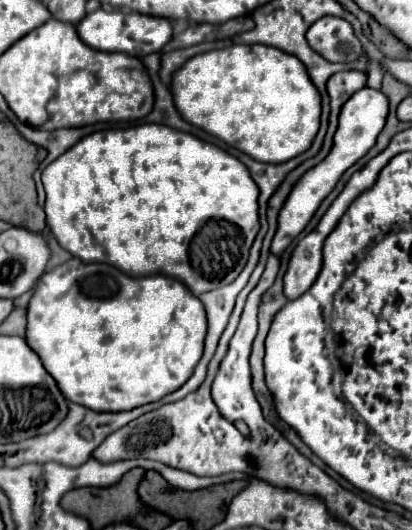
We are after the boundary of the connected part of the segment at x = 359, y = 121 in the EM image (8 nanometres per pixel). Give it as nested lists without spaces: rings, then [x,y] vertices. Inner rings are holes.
[[[361,88],[343,104],[341,114],[339,114],[339,128],[335,132],[333,150],[321,164],[317,164],[315,168],[311,168],[309,172],[305,172],[301,176],[299,184],[295,184],[293,192],[289,194],[289,200],[285,200],[285,208],[281,208],[281,212],[279,212],[279,228],[273,236],[271,254],[281,256],[285,252],[285,248],[295,240],[295,236],[307,226],[307,222],[319,208],[321,200],[335,188],[341,174],[349,166],[353,166],[359,158],[363,158],[369,152],[369,148],[373,148],[381,128],[385,126],[387,114],[389,114],[389,102],[385,100],[385,94],[379,90],[371,90],[371,88]]]

